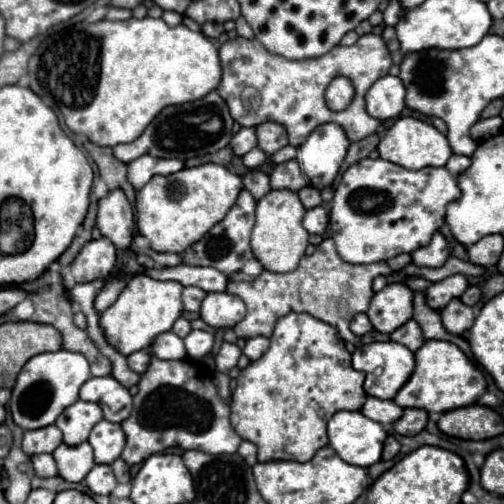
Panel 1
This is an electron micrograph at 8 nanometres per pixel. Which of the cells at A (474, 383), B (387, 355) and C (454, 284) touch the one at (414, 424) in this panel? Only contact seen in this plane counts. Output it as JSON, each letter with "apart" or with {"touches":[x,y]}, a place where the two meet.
{"A":{"touches":[419,408]},"B":"apart","C":"apart"}

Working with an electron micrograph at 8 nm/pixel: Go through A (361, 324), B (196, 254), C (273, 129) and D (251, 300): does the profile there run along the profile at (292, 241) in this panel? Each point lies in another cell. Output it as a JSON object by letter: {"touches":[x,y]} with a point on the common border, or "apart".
{"A":"apart","B":{"touches":[255,218]},"C":"apart","D":{"touches":[287,271]}}

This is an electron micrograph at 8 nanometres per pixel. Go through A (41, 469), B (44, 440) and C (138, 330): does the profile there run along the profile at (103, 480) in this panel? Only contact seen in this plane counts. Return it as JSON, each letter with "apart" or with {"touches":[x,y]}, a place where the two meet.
{"A":"apart","B":"apart","C":"apart"}

